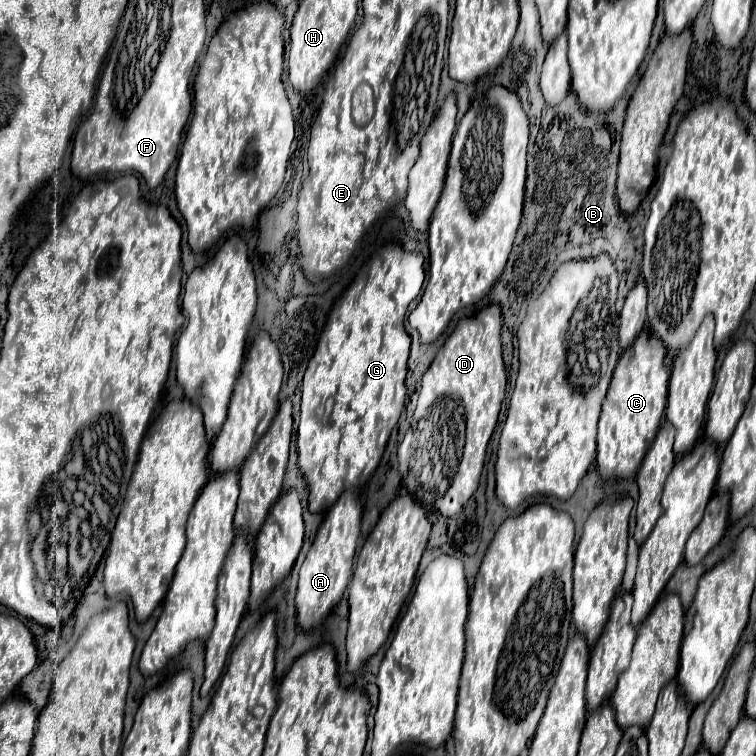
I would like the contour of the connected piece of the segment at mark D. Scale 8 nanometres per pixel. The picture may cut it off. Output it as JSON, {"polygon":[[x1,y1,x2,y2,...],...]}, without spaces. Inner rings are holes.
{"polygon":[[489,305,455,327,423,375,411,429,399,445,397,455,403,485,417,503,445,517,461,513,463,505,479,487,487,443,495,431,507,387,507,369,501,355,501,325,501,309],[419,459,425,459,425,479],[433,459,437,459,437,465,443,463,443,469,429,469,429,465,433,467]]}

